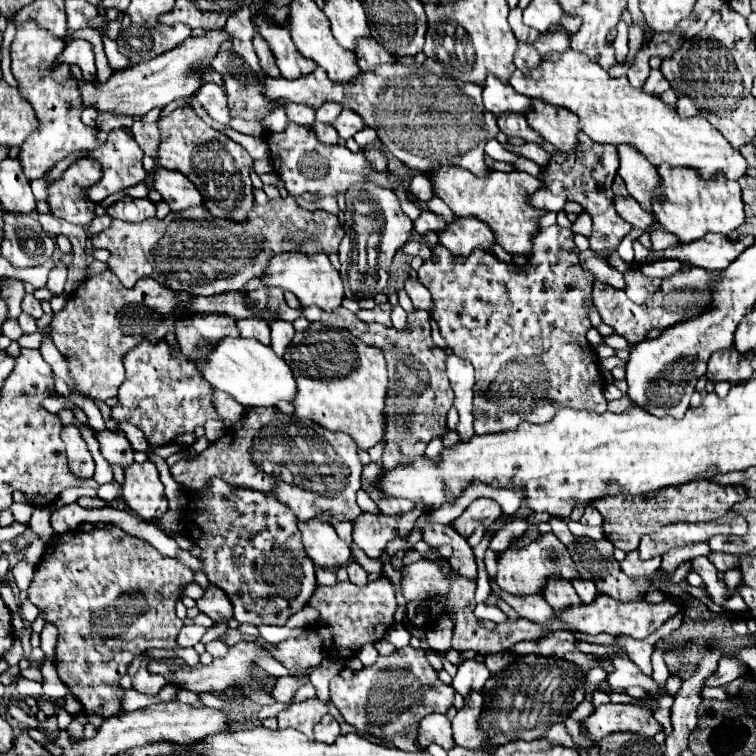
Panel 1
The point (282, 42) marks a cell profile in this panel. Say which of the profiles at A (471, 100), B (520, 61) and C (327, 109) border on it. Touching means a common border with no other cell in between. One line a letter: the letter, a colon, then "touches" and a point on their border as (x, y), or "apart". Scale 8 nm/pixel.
A: touches (300, 77)
B: apart
C: apart

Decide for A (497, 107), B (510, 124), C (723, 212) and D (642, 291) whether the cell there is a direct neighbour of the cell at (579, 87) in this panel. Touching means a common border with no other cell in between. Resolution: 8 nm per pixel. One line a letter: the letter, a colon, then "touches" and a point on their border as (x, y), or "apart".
A: touches (519, 92)
B: apart
C: touches (696, 172)
D: apart

